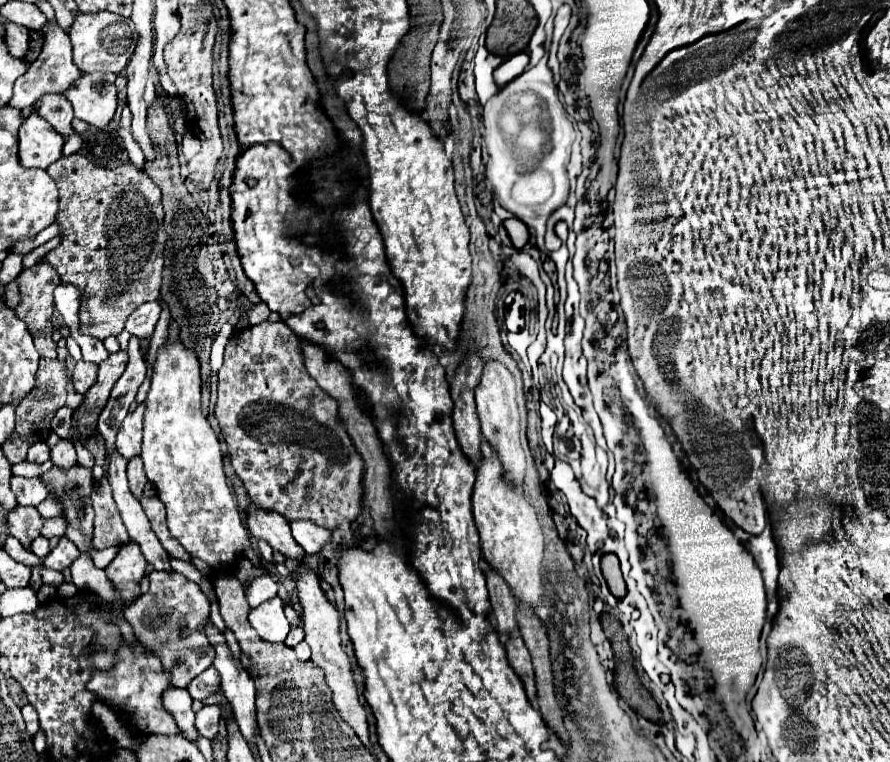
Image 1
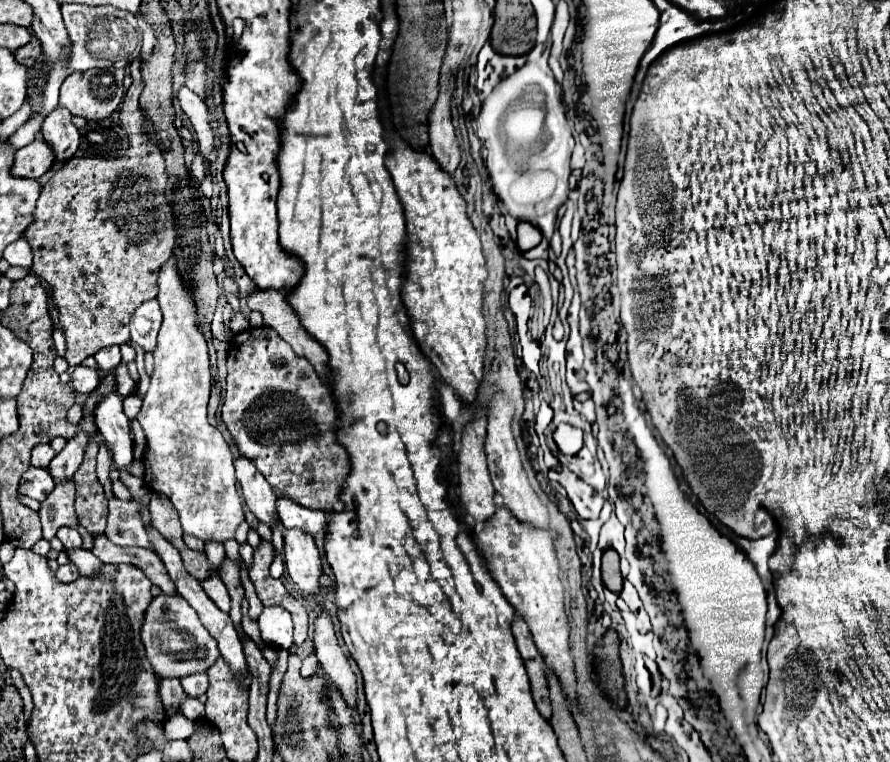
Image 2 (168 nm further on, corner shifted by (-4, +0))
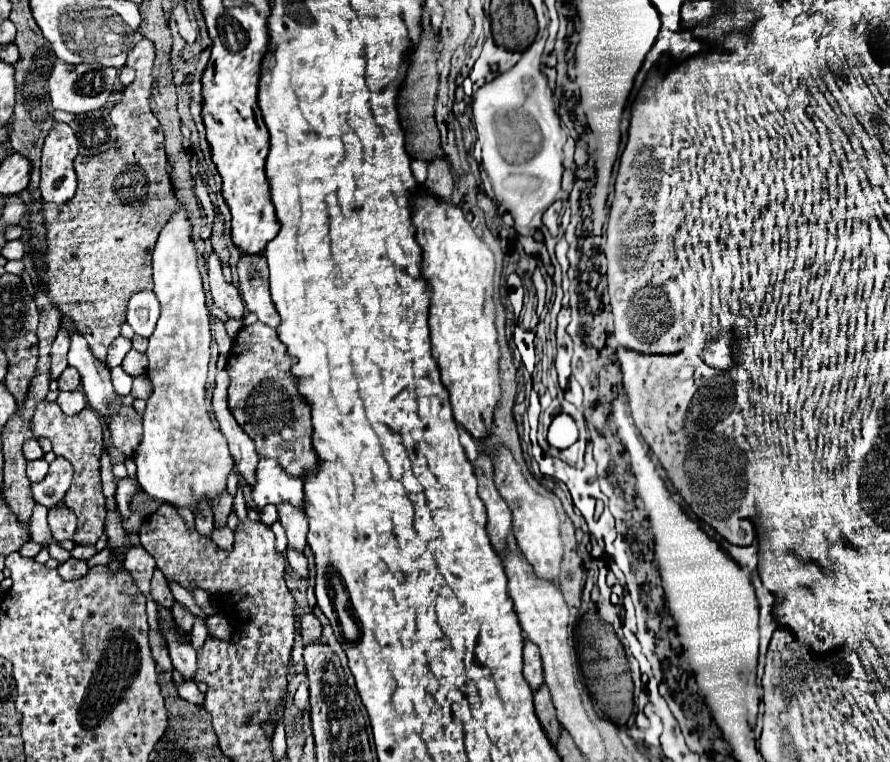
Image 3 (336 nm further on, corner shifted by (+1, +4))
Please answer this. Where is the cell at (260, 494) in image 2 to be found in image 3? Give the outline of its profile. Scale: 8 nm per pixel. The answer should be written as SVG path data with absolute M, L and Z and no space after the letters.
M217 371L215 379L215 391L213 391L213 411L221 425L221 433L227 437L231 457L235 459L235 471L241 473L241 477L249 483L249 487L255 483L255 471L259 457L255 453L253 441L243 433L243 429L237 425L233 415L227 407L227 385L229 375L227 371Z

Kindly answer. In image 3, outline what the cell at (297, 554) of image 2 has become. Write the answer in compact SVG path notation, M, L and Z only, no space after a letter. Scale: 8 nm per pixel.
M279 505L279 521L287 533L289 547L303 553L307 547L307 515L291 505Z

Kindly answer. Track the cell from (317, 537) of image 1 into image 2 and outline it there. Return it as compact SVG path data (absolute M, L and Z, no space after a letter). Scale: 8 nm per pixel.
M278 497L276 511L286 529L296 527L296 529L308 531L312 535L326 529L326 513L324 511L306 509L296 501L288 501L288 497Z

